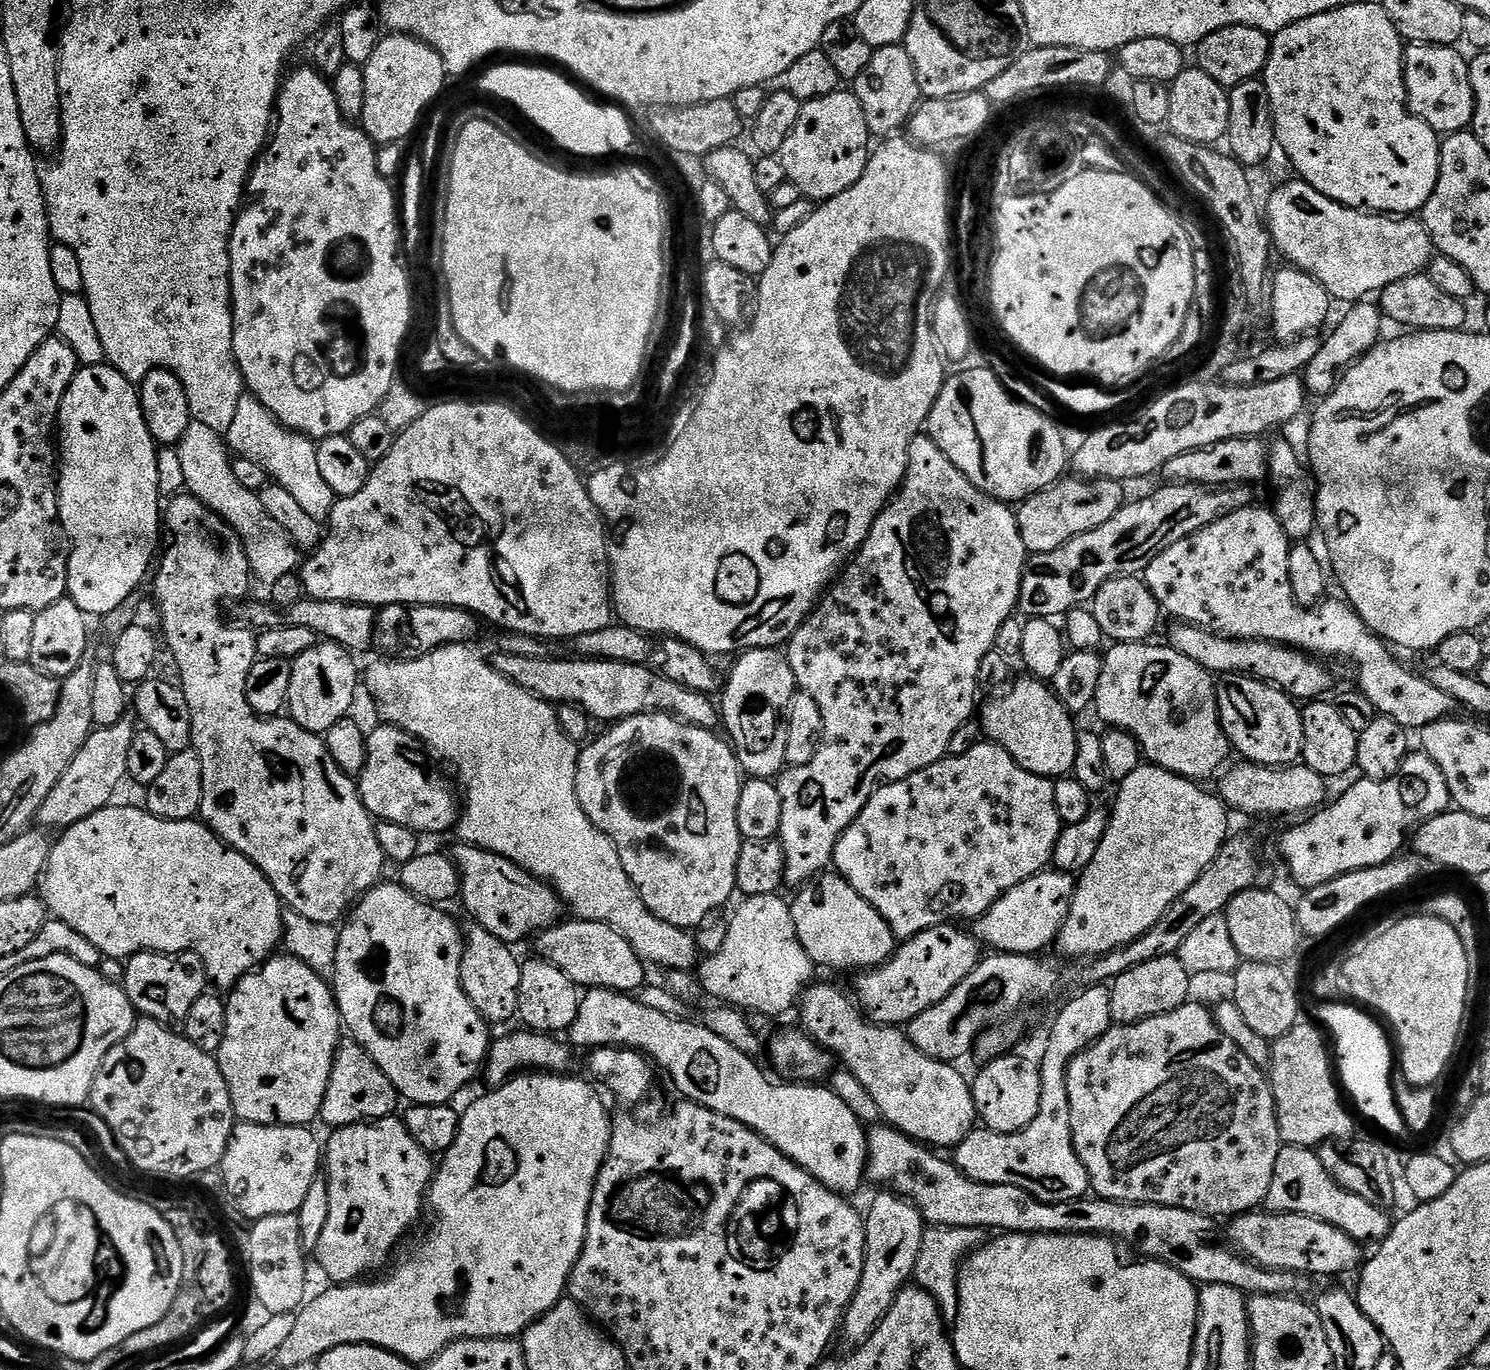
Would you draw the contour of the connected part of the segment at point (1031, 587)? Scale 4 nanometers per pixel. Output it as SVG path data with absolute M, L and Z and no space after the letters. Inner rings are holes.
M1168 482L1157 492L1152 492L1149 496L1144 496L1141 500L1125 503L1110 518L1110 522L1102 522L1094 530L1086 534L1078 534L1078 538L1070 538L1058 550L1049 552L1037 552L1029 559L1022 578L1020 587L1019 611L1025 612L1028 618L1057 618L1087 605L1098 594L1102 582L1106 582L1115 576L1135 576L1143 573L1148 563L1155 558L1159 552L1174 546L1182 538L1226 518L1243 508L1253 507L1253 489L1247 484L1182 484L1179 482Z

